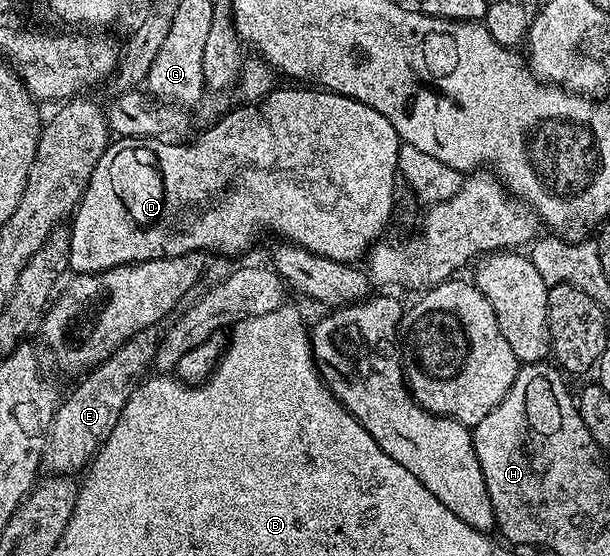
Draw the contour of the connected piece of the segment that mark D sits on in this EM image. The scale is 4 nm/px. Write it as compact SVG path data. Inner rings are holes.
M275 87L254 103L240 104L240 109L225 114L216 125L209 126L200 135L199 141L195 139L182 145L170 145L169 143L155 142L150 137L120 137L112 140L101 155L101 159L89 179L87 189L83 192L83 197L79 200L73 213L73 220L70 222L72 225L69 225L71 234L70 268L75 269L76 274L103 273L106 269L112 269L118 265L133 265L136 261L152 261L162 257L183 257L187 253L208 251L207 249L212 249L210 252L215 255L236 255L235 253L245 252L262 233L276 233L276 238L305 247L317 254L318 257L328 257L334 261L348 263L358 262L358 257L362 258L384 236L383 228L386 227L387 220L390 219L391 212L395 209L395 173L397 177L400 172L401 142L399 133L393 127L393 123L389 123L389 119L385 119L385 115L381 115L381 111L373 111L373 107L369 107L363 101L318 87L291 88L295 89ZM267 149L275 149L275 157L262 157ZM261 160L276 162L279 165L299 165L299 187L275 187L275 185L283 185L283 179L275 177L273 169L257 167Z

